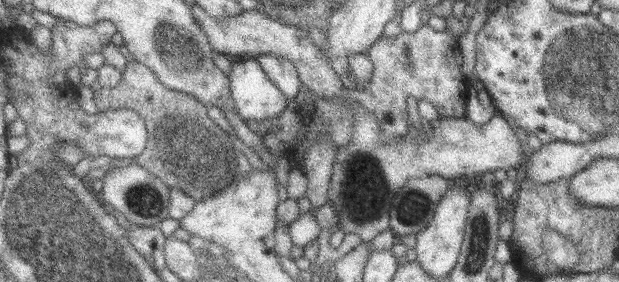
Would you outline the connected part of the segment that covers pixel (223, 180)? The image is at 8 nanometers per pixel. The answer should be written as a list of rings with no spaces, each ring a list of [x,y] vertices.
[[[130,58],[121,82],[113,88],[95,89],[94,101],[99,113],[126,108],[143,115],[151,139],[137,162],[170,188],[182,189],[199,202],[230,185],[240,174],[230,134],[208,117],[208,106],[196,96],[166,87],[143,63]]]

